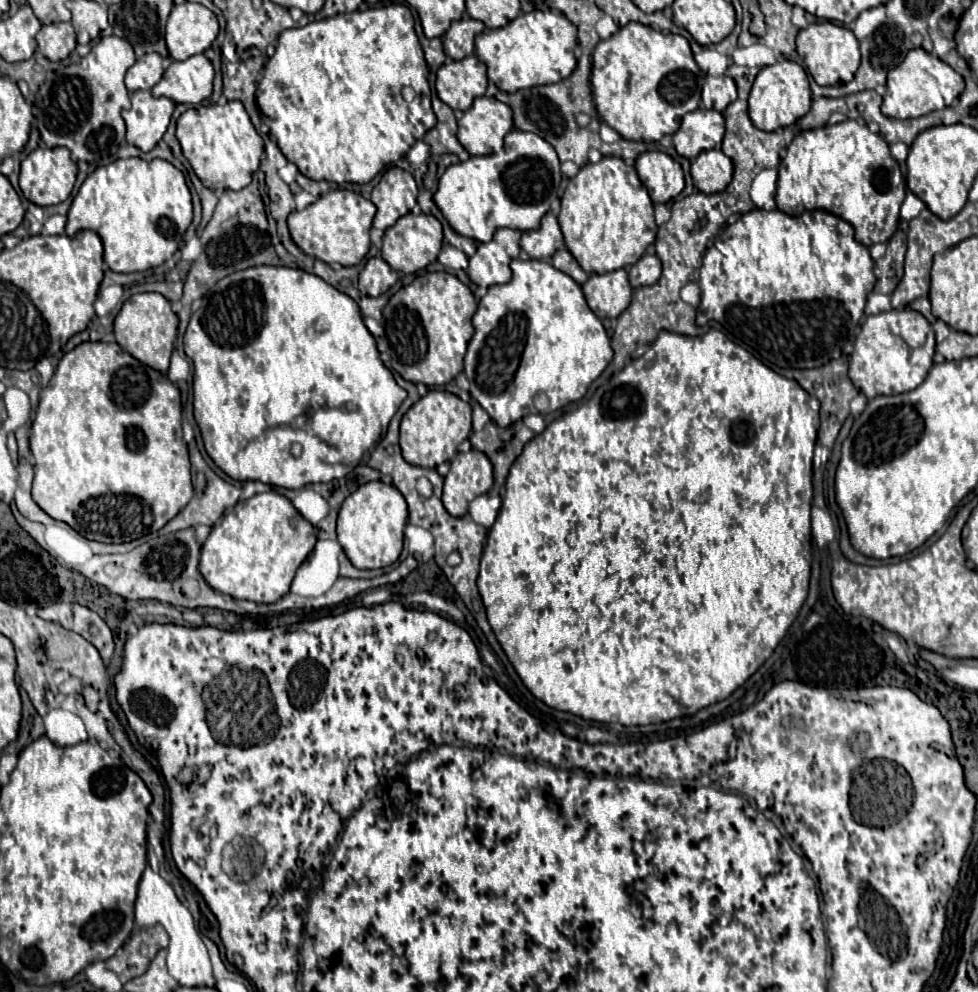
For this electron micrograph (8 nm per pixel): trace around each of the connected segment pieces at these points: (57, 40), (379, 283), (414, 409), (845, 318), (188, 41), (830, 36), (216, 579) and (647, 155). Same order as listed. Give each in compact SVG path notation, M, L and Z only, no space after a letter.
M69 22L43 26L37 34L39 52L49 60L65 60L77 46L75 32Z
M369 258L363 272L359 274L359 290L367 296L381 296L399 280L397 272L381 258Z
M431 390L419 398L401 420L401 452L409 464L421 468L437 468L449 462L463 440L471 434L471 406L459 396L443 390Z
M755 208L747 214L743 214L733 224L725 226L721 230L721 234L715 238L713 246L705 252L703 266L701 266L701 272L699 272L701 304L697 308L697 324L717 320L725 328L729 338L735 340L735 344L743 346L747 352L751 352L761 362L767 362L767 364L773 364L773 366L779 366L779 368L817 368L817 366L825 366L827 362L831 362L831 346L833 346L833 358L837 360L843 354L843 346L849 340L855 340L855 336L859 332L859 322L861 322L861 316L863 316L863 310L865 310L867 296L873 290L875 280L877 280L873 268L875 268L875 262L869 256L869 250L853 238L851 224L847 224L839 216L831 216L829 212L805 212L803 216L787 216L785 212L779 212L779 210L759 210L759 208Z
M183 2L171 10L165 40L173 60L187 60L205 52L219 34L215 14L203 4Z
M817 22L799 30L797 54L801 56L809 74L815 78L819 86L835 86L851 82L861 64L861 52L855 34L849 28L837 26L833 22Z
M275 492L255 494L239 502L211 528L201 548L199 572L227 600L277 602L289 592L297 568L315 548L315 542L315 526L303 520L285 496Z
M661 150L643 152L635 162L635 170L645 188L649 182L649 196L653 202L667 204L675 200L685 188L681 164Z

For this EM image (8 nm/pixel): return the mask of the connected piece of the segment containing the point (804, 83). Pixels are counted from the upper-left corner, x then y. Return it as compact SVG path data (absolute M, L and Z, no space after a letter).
M779 60L773 66L761 68L749 96L749 118L759 130L773 132L777 128L791 126L799 118L803 118L809 112L809 108L811 108L809 78L807 78L807 72L797 62Z

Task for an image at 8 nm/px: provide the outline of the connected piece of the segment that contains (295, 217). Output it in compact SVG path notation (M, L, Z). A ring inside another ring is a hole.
M333 190L323 194L317 202L307 206L301 212L291 212L287 218L293 242L313 258L319 258L327 264L355 266L369 252L369 230L373 224L377 208L371 200L365 200L353 190Z

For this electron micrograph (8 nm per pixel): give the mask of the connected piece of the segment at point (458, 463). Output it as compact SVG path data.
M477 450L459 452L451 462L451 472L445 476L443 506L459 518L469 512L469 502L487 494L493 486L493 466L489 458Z

